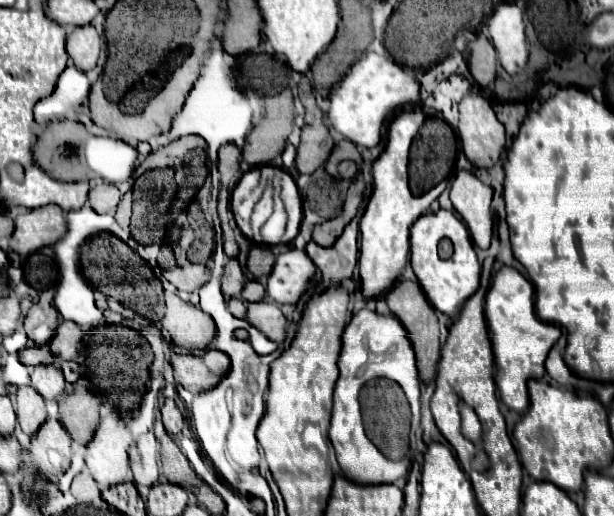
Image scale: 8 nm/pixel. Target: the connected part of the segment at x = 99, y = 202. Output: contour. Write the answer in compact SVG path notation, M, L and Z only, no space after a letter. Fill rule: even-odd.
M108 185L108 191L90 191L90 205L94 205L94 209L100 213L114 213L118 199L120 191L116 191L112 185Z

